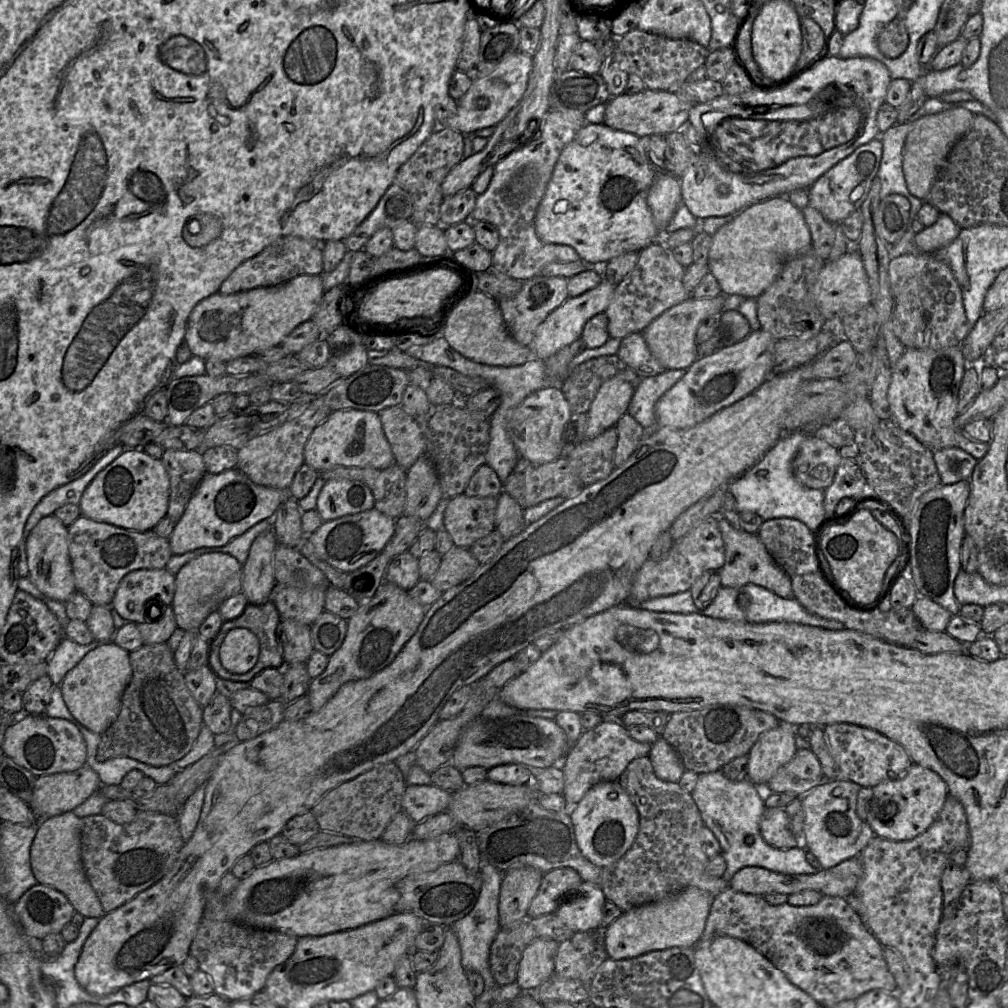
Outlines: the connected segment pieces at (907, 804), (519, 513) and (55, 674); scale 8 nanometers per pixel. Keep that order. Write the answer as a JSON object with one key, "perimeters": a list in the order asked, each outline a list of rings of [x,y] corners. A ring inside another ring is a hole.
{"perimeters":[[[[913,763],[907,775],[872,787],[873,798],[867,822],[875,835],[893,840],[911,840],[926,831],[935,821],[949,795],[946,782],[934,771]]],[[[502,491],[497,497],[495,529],[508,539],[526,526],[524,508],[508,493]]],[[[64,638],[48,659],[48,675],[54,685],[60,685],[67,673],[99,644],[93,641],[89,645],[80,645],[69,638]]]]}

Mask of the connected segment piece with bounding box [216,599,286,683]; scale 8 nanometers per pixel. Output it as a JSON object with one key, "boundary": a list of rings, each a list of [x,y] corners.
{"boundary":[[[272,601],[257,605],[248,604],[244,614],[232,624],[231,629],[247,628],[258,638],[260,652],[254,667],[243,674],[226,674],[223,667],[219,668],[216,676],[228,680],[250,681],[266,668],[284,669],[285,660],[279,643],[279,625],[281,616]]]}

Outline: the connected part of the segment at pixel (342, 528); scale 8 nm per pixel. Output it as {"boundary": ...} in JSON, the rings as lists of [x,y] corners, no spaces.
{"boundary":[[[372,508],[356,514],[324,521],[312,534],[309,541],[318,556],[334,568],[350,573],[372,561],[391,539],[395,528],[395,519]]]}

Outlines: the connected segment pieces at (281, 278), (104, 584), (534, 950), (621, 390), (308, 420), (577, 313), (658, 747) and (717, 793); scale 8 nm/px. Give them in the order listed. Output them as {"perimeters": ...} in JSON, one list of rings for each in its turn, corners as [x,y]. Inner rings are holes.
{"perimeters":[[[[297,236],[281,237],[258,255],[240,264],[222,283],[219,292],[230,295],[254,288],[279,285],[303,274],[321,275],[323,273],[324,248],[325,241],[323,240]]],[[[83,515],[68,527],[68,549],[77,591],[93,605],[107,607],[111,607],[125,575],[138,569],[165,568],[173,555],[169,539],[158,536],[153,530],[128,530]]],[[[538,939],[524,950],[516,974],[516,983],[522,991],[535,992],[555,973],[555,963],[559,943],[552,939]]],[[[613,377],[598,390],[588,412],[585,438],[591,439],[616,425],[627,412],[635,387],[629,382]]],[[[313,399],[300,415],[261,433],[238,449],[237,468],[255,484],[288,490],[296,472],[304,464],[304,448],[310,435],[331,412],[322,399]]],[[[602,279],[595,288],[579,296],[569,297],[562,305],[553,310],[536,329],[530,345],[532,357],[545,361],[561,348],[569,346],[580,338],[586,322],[595,315],[605,312],[613,298],[615,287],[616,285]]],[[[662,736],[651,745],[648,757],[659,779],[676,783],[680,781],[685,767],[676,750]]],[[[722,771],[701,773],[690,793],[702,821],[716,836],[726,863],[722,879],[727,883],[743,867],[756,866],[783,874],[813,874],[818,870],[805,858],[805,847],[780,849],[768,844],[760,833],[760,820],[765,810],[764,792],[749,779],[731,781]]]]}

